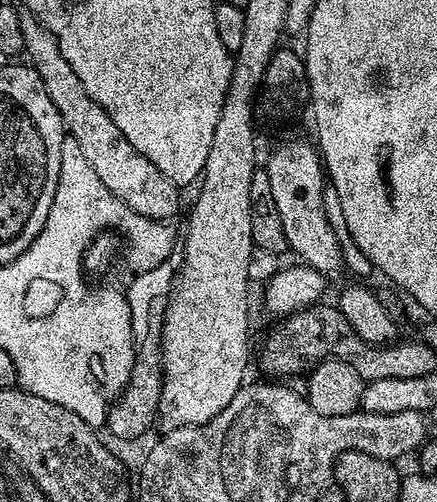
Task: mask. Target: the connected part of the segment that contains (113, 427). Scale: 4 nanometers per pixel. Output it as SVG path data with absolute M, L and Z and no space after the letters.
M174 237L171 244L171 256L163 260L163 264L155 264L155 268L136 271L132 275L129 287L123 290L127 300L127 308L131 312L131 336L133 337L133 363L131 376L116 402L109 407L105 417L105 426L117 438L137 438L152 423L157 411L159 396L163 386L163 364L161 363L161 332L165 309L169 303L169 293L177 281L177 271L181 269L183 260L184 237Z

